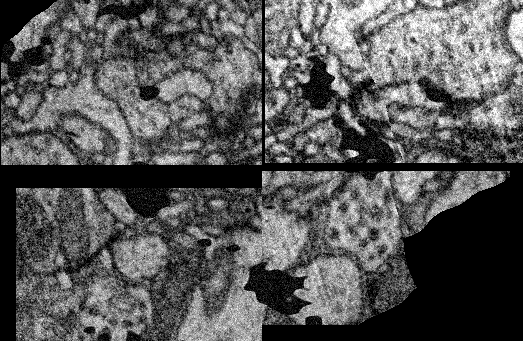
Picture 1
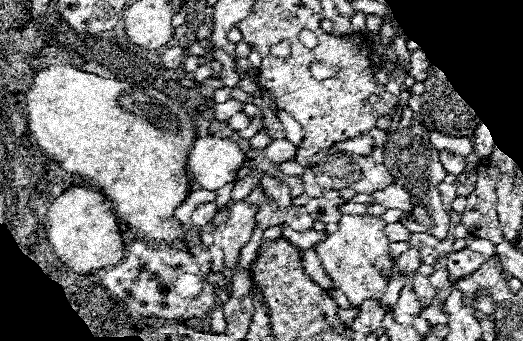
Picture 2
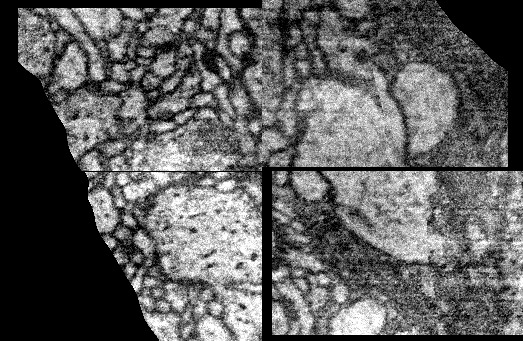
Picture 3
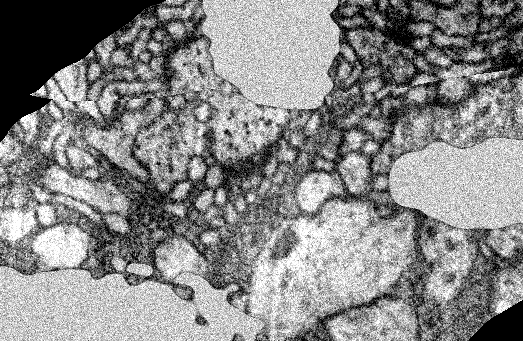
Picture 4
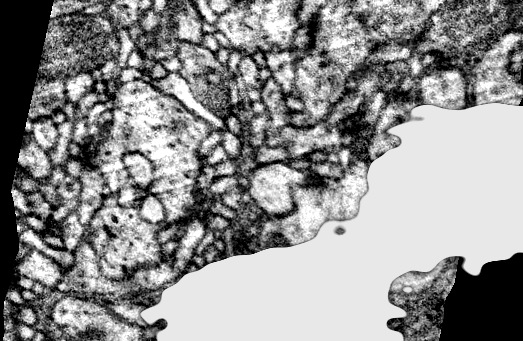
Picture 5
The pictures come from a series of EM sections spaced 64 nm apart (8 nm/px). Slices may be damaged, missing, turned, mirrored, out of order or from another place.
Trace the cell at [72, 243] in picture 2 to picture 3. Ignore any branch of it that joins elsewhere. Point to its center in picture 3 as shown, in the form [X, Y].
[427, 95]

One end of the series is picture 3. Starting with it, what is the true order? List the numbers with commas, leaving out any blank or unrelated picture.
3, 4, 5, 2, 1

